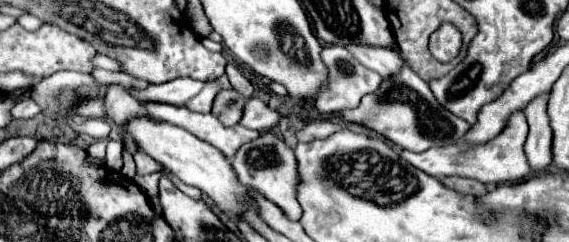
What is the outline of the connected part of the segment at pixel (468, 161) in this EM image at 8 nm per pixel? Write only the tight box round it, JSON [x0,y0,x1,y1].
[400,112,532,184]

